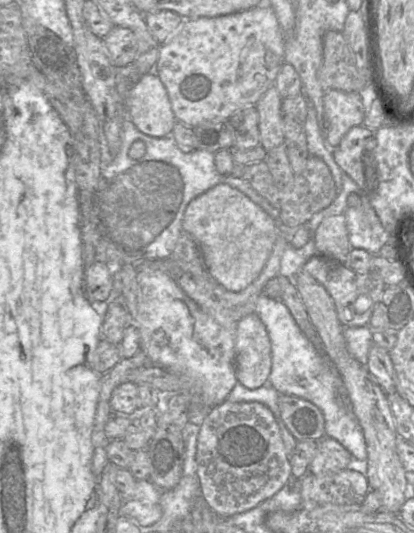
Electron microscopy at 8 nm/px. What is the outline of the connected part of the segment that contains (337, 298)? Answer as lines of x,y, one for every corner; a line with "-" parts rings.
318,253
308,260
302,270
325,287
333,299
338,319
344,327
369,325
371,315
386,287
379,274
374,271
363,274
358,273
348,265
341,264

